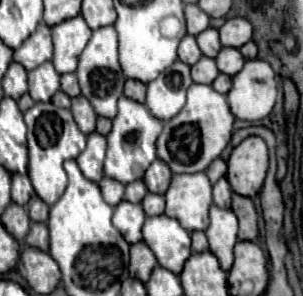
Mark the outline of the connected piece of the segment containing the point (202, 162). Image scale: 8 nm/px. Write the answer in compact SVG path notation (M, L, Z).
M193 84L187 90L187 102L177 116L169 122L163 122L163 132L159 134L157 158L161 158L173 174L177 172L201 172L205 170L231 140L233 114L229 110L229 102L223 94L215 92L209 84Z

